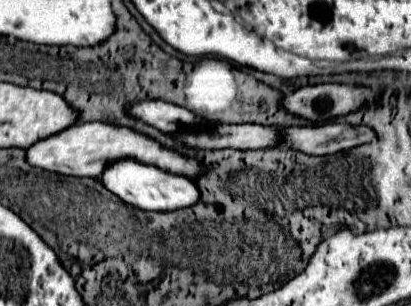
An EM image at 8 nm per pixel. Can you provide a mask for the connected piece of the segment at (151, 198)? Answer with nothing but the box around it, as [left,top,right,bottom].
[100,158,200,212]

